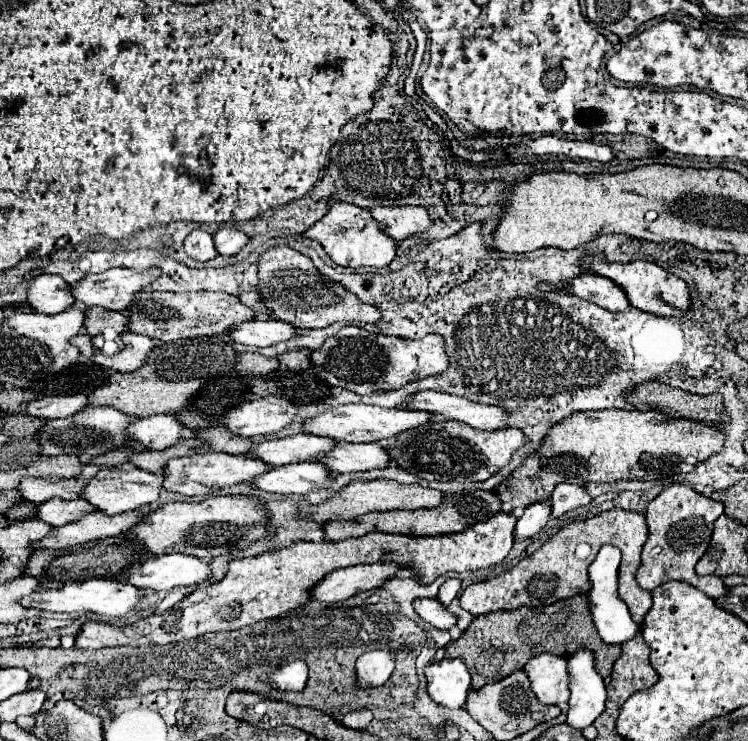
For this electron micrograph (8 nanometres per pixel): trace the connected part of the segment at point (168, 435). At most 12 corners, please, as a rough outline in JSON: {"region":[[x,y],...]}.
{"region":[[172,414],[138,418],[128,428],[148,450],[164,450],[184,438]]}

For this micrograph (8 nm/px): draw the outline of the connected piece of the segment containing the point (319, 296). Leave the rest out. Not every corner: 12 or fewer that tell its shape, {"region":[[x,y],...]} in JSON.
{"region":[[278,246],[258,268],[276,320],[298,328],[376,324],[308,256]]}

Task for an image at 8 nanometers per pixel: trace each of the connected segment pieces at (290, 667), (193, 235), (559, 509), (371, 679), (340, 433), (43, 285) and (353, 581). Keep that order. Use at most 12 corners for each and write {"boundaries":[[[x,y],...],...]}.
{"boundaries":[[[294,660],[268,676],[280,690],[302,690],[308,674]],[[192,230],[184,240],[190,258],[206,262],[218,252],[212,236]],[[558,484],[550,496],[552,518],[590,504],[576,484]],[[366,652],[356,662],[360,686],[382,686],[394,670],[390,652]],[[366,404],[332,408],[304,428],[378,442],[432,422],[432,412]],[[58,274],[30,282],[28,304],[42,314],[72,308],[72,286]],[[396,564],[340,568],[312,586],[310,600],[342,602],[380,588]]]}

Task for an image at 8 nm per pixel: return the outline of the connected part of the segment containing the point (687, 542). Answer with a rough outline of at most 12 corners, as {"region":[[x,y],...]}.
{"region":[[672,484],[646,508],[650,536],[636,572],[652,592],[680,580],[710,598],[722,578],[694,566],[720,502]]}

